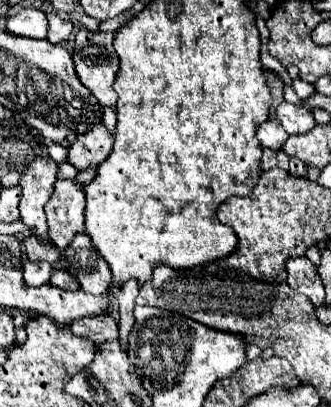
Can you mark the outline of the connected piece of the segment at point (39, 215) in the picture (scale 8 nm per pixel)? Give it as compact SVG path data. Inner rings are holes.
M45 156L45 158L35 158L23 172L19 178L19 186L23 188L23 196L21 196L21 220L31 226L35 230L35 236L43 242L49 242L49 238L45 238L47 234L47 226L45 226L45 212L43 206L49 198L49 194L53 194L53 182L55 182L55 174L57 174L57 162L53 162L53 158Z

